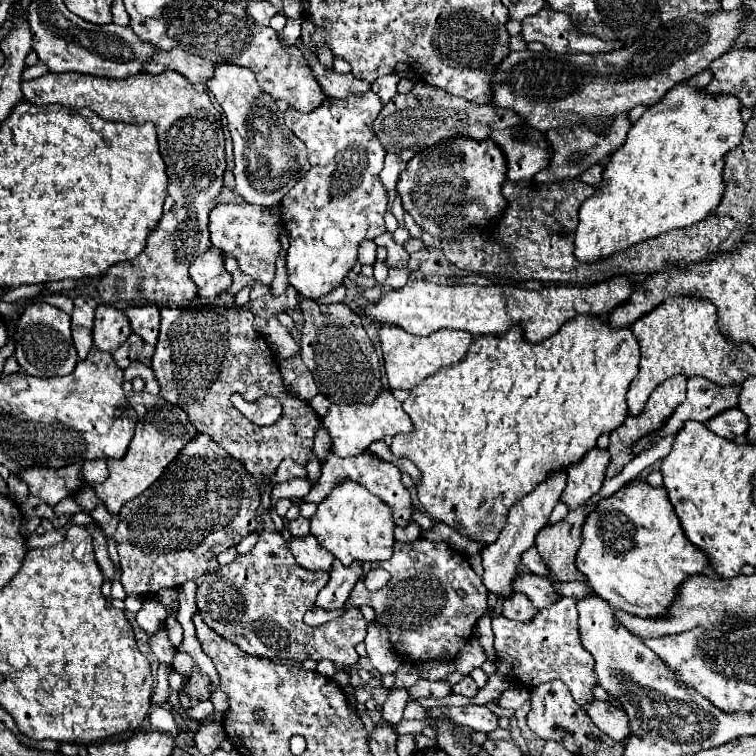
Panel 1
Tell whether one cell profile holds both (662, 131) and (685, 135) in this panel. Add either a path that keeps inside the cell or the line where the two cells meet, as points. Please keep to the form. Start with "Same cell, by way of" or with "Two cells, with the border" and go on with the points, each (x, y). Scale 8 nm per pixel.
Same cell, by way of (673, 136)

